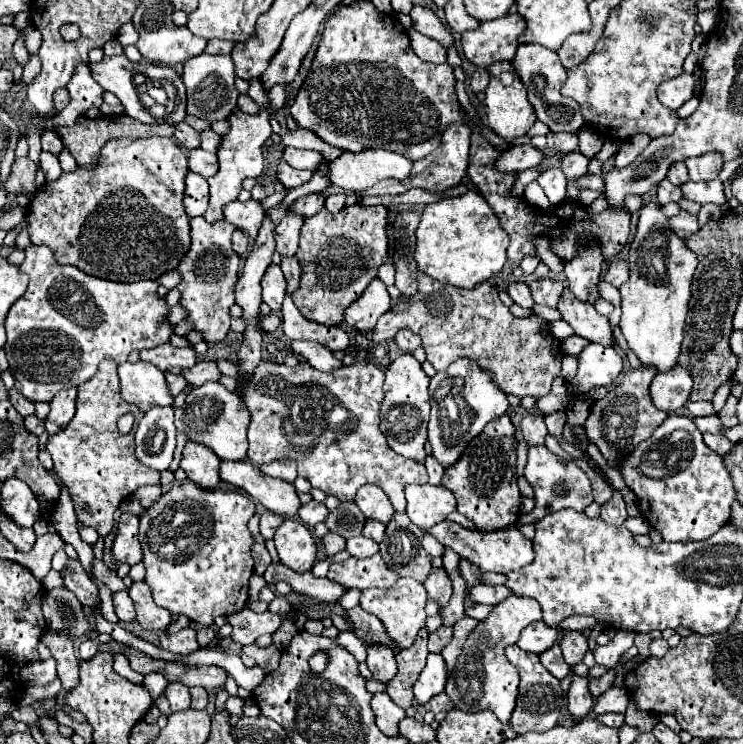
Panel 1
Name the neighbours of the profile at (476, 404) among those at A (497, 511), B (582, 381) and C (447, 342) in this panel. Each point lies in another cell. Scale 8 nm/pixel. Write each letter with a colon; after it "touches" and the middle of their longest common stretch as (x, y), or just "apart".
A: touches (472, 440)
B: apart
C: touches (478, 366)

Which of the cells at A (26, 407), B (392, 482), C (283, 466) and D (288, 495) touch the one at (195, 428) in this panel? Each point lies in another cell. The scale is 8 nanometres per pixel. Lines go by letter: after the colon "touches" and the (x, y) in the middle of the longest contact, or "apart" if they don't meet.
A: apart
B: touches (249, 422)
C: apart
D: touches (235, 460)

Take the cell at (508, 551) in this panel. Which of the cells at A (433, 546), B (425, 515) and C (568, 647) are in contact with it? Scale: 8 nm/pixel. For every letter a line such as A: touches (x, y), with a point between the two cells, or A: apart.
A: touches (435, 538)
B: touches (435, 524)
C: apart

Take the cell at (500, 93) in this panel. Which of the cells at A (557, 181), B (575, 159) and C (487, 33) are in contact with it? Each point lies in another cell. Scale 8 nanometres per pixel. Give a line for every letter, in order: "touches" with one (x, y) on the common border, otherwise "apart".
A: apart
B: apart
C: touches (500, 60)

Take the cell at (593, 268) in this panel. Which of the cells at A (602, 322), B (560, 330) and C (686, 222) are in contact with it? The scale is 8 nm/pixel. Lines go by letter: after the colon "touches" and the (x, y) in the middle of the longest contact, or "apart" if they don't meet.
A: touches (573, 296)
B: apart
C: apart

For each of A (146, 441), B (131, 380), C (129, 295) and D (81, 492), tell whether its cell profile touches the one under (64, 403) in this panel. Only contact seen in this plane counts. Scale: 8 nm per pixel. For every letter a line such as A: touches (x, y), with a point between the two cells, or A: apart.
A: apart
B: apart
C: touches (60, 391)
D: touches (73, 414)

